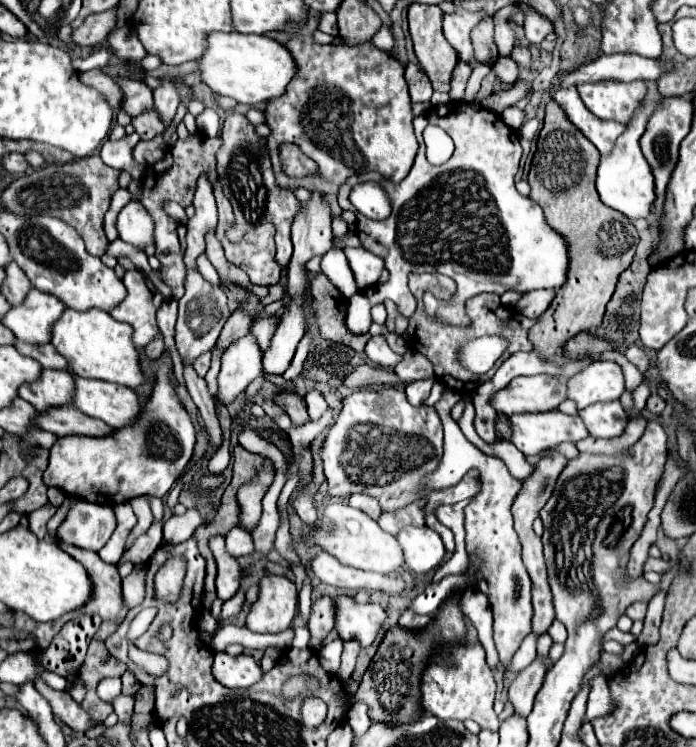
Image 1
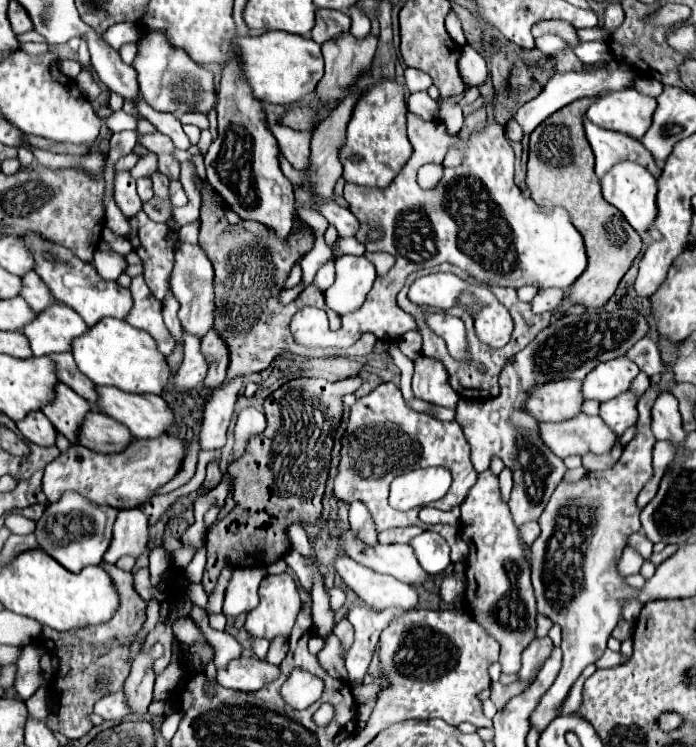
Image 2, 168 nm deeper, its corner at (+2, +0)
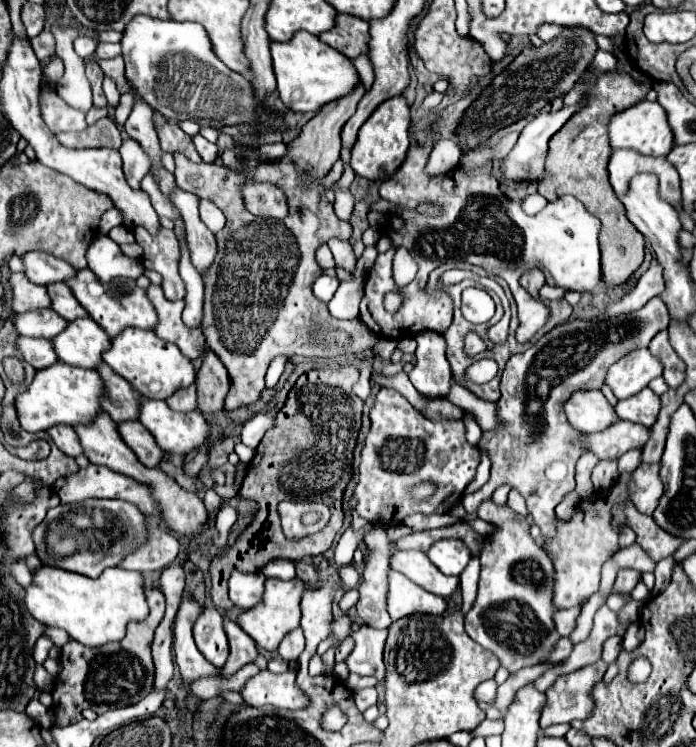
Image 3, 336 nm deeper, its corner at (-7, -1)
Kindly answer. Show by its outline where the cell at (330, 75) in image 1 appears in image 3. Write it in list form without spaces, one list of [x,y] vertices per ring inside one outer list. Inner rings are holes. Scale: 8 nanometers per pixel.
[[[403,95],[391,97],[385,103],[381,103],[357,135],[357,141],[351,149],[351,169],[359,177],[365,177],[371,181],[389,179],[399,169],[399,165],[403,163],[405,153],[409,149],[409,127],[411,127],[409,105],[407,105]]]

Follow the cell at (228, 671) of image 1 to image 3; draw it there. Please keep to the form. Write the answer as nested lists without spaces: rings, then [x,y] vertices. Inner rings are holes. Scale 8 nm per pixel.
[[[261,671],[257,677],[247,681],[241,695],[251,707],[273,705],[277,709],[297,711],[309,705],[309,697],[297,687],[293,671],[285,671],[281,675]]]

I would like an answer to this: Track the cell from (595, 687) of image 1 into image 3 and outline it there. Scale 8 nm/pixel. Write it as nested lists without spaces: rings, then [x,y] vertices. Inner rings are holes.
[[[597,661],[595,665],[583,667],[579,671],[559,675],[555,683],[547,689],[547,703],[541,711],[539,725],[547,729],[555,723],[571,723],[575,719],[585,719],[593,713],[593,685],[603,679],[607,665]]]

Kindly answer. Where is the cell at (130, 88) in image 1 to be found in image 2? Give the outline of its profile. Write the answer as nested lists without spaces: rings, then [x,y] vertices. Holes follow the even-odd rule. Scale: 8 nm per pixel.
[[[138,94],[138,98],[136,98],[136,110],[138,110],[138,114],[144,116],[150,124],[154,124],[156,130],[160,130],[162,134],[170,136],[170,140],[174,142],[176,148],[188,150],[188,148],[192,146],[190,140],[188,140],[188,136],[186,136],[184,130],[182,130],[180,120],[178,120],[174,114],[164,114],[164,112],[152,110],[152,106],[148,106],[148,102],[144,102],[142,94]]]

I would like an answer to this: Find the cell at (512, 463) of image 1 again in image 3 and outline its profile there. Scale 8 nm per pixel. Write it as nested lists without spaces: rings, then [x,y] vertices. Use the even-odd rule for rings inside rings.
[[[511,491],[511,493],[509,493],[509,501],[507,501],[507,505],[509,505],[515,513],[519,513],[519,515],[529,515],[529,511],[527,511],[527,507],[525,507],[525,499],[523,499],[517,491]]]

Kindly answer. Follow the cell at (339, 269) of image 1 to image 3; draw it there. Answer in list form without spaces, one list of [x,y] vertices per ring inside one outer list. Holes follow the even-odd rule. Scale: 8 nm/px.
[[[323,273],[323,275],[313,283],[313,295],[315,295],[317,299],[321,299],[323,303],[329,303],[329,301],[333,299],[337,287],[339,287],[339,279],[333,279],[333,277],[329,277],[329,275]]]

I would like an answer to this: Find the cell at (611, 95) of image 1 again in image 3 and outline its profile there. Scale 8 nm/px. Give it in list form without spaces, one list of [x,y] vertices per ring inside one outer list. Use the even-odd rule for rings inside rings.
[[[641,101],[617,115],[613,115],[609,123],[609,137],[613,149],[633,149],[641,155],[653,155],[653,157],[667,157],[673,145],[673,131],[669,129],[665,109],[655,101]]]

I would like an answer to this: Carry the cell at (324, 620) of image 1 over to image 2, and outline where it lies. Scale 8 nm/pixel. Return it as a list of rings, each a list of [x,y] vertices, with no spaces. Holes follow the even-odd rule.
[[[332,586],[332,588],[328,588],[328,590],[326,590],[326,594],[330,596],[330,608],[332,608],[332,610],[334,610],[334,608],[342,608],[342,606],[344,606],[346,594],[344,594],[344,590],[342,590],[342,588]]]

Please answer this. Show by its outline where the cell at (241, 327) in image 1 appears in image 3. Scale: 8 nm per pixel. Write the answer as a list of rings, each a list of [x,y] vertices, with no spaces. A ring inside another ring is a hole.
[[[207,349],[203,365],[197,373],[197,409],[201,413],[215,413],[223,409],[225,395],[229,391],[229,375],[219,357]]]

